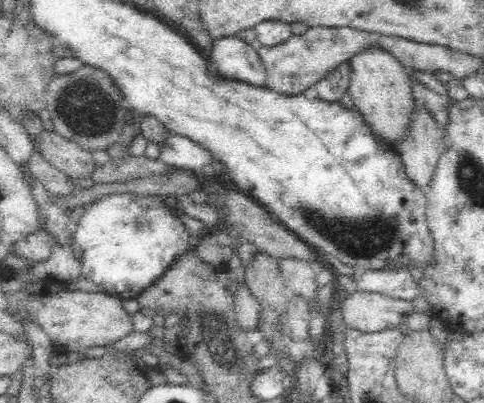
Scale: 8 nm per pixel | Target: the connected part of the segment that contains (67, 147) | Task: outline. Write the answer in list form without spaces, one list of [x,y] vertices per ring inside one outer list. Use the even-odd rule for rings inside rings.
[[[50,125],[30,142],[43,158],[63,174],[69,176],[92,176],[96,167],[90,150],[85,150],[77,143],[64,139]]]

